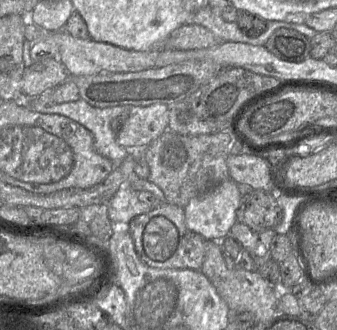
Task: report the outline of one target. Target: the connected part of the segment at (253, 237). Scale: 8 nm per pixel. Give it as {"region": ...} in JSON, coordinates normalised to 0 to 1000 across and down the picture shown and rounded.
{"region":[[[700,670],[680,712],[742,770],[766,821],[769,809],[804,785],[804,733],[819,709],[813,694],[751,700],[736,685]]]}

